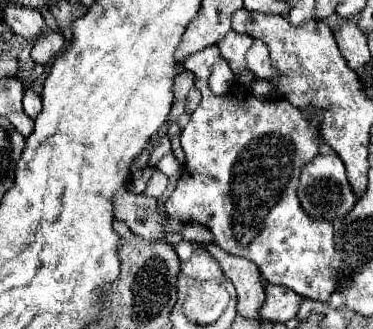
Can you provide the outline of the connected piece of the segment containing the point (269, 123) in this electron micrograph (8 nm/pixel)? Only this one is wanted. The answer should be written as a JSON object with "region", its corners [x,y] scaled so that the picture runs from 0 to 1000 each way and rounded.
{"region":[[[566,134],[560,146],[496,176],[491,201],[523,219],[523,261],[544,298],[528,334],[512,347],[507,377],[485,395],[496,505],[469,578],[437,614],[442,644],[453,663],[485,669],[491,681],[528,675],[555,687],[571,705],[571,736],[582,736],[614,772],[678,790],[721,863],[753,863],[791,881],[802,900],[877,918],[898,888],[893,815],[882,809],[898,766],[887,675],[909,663],[925,632],[946,632],[957,614],[957,596],[925,535],[925,505],[903,468],[855,468],[855,347],[839,365],[823,365],[818,340],[769,304],[694,304],[668,267],[651,261],[630,261],[598,292],[576,292],[560,274],[555,243],[571,195],[587,176],[592,158],[582,134]]]}

